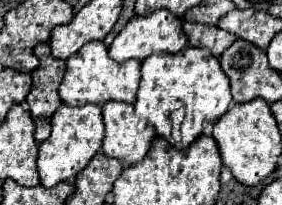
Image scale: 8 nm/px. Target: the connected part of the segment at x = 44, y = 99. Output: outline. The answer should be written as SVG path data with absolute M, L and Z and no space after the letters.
M40 43L34 49L36 57L46 55L40 59L38 69L34 69L32 75L32 87L26 97L26 103L30 107L34 125L36 125L36 141L44 141L50 135L50 117L62 103L58 97L58 85L62 81L62 73L66 69L64 61L50 55L50 45Z

